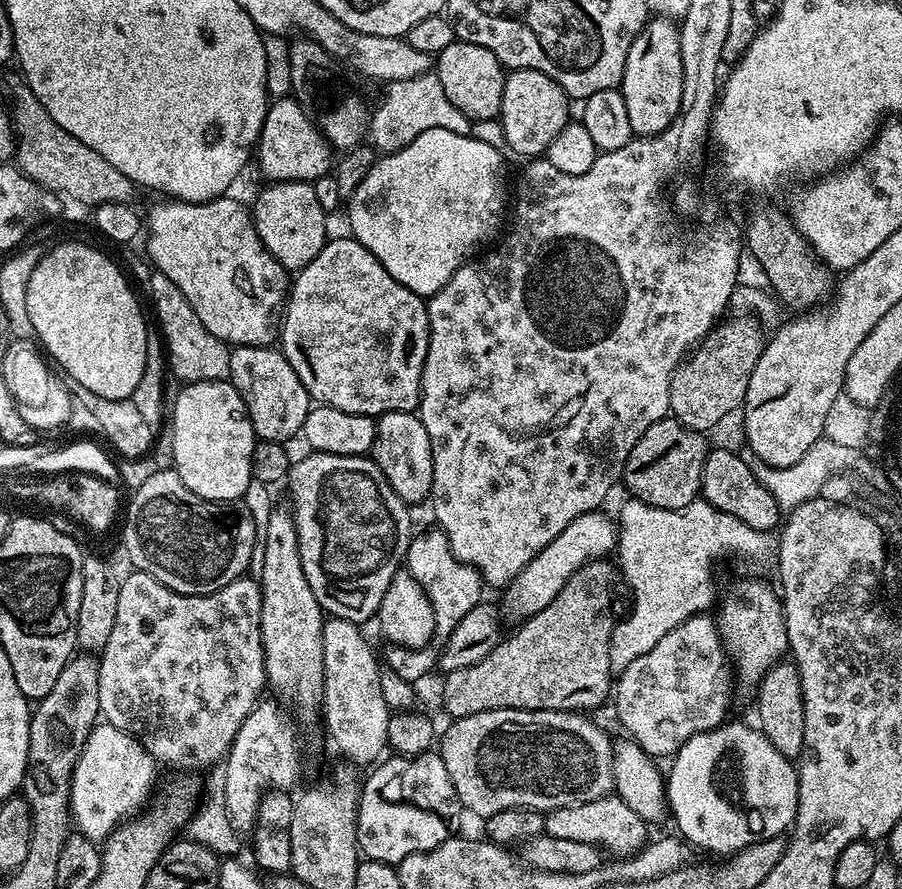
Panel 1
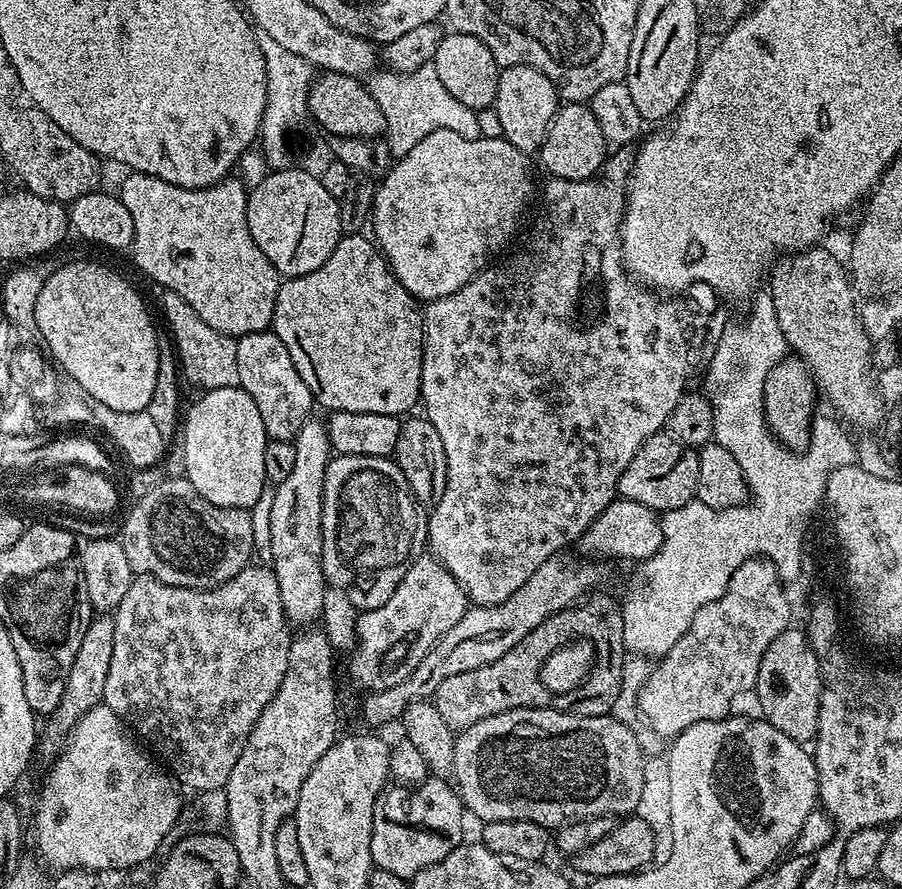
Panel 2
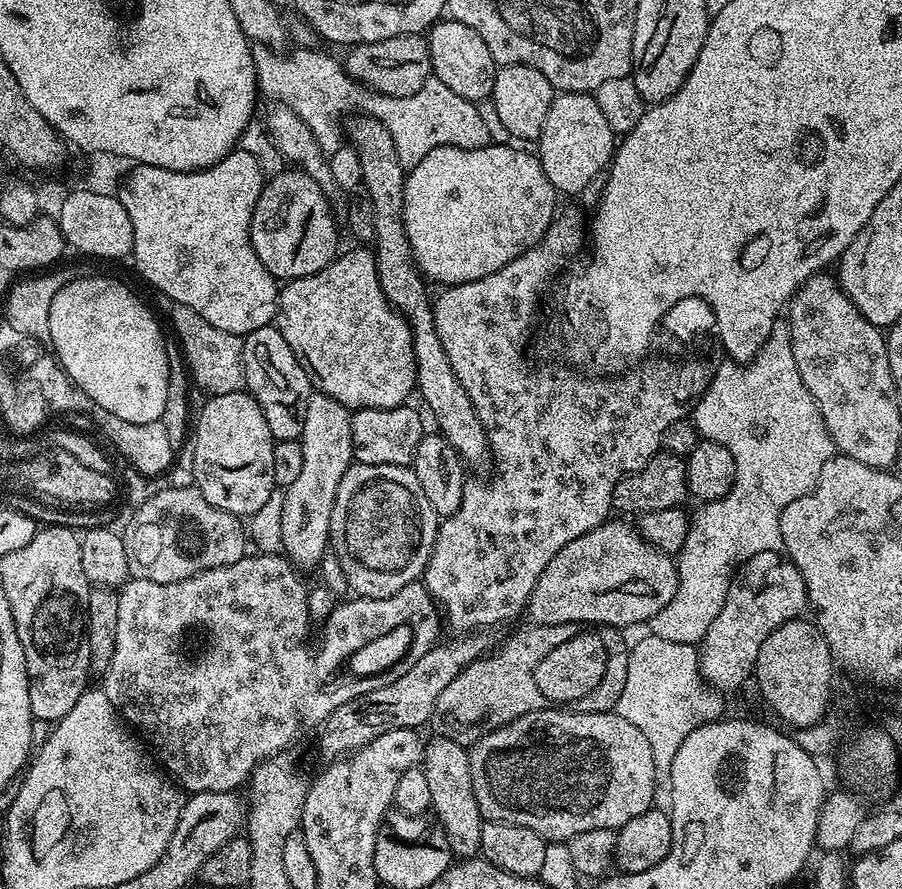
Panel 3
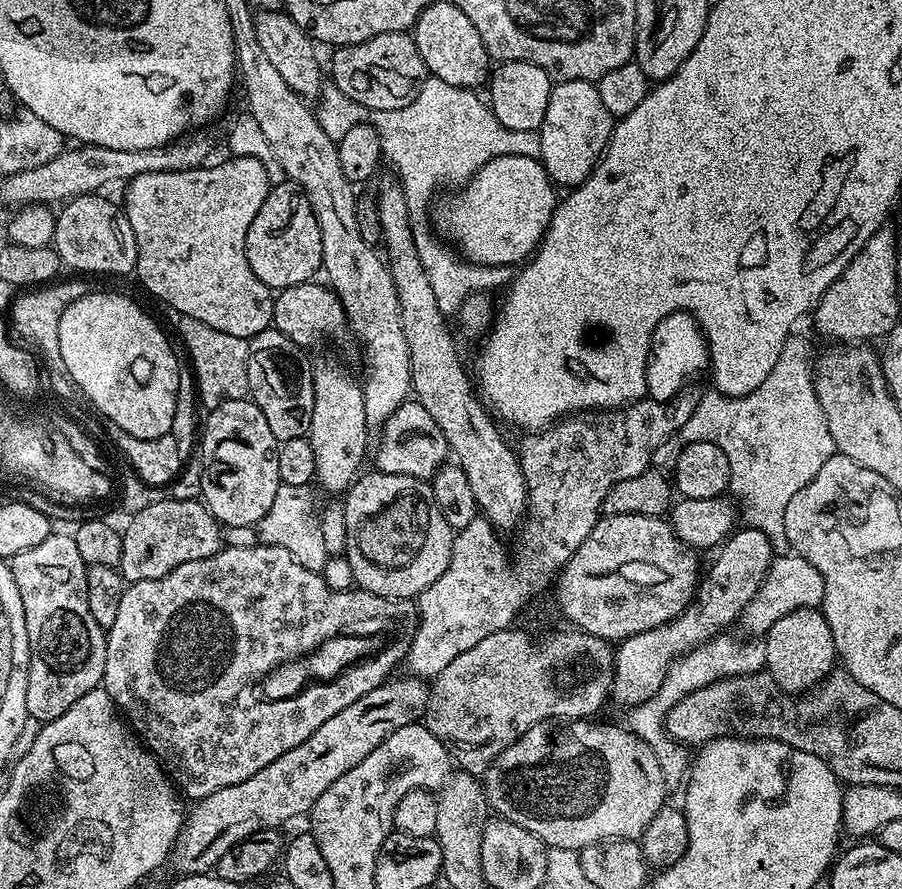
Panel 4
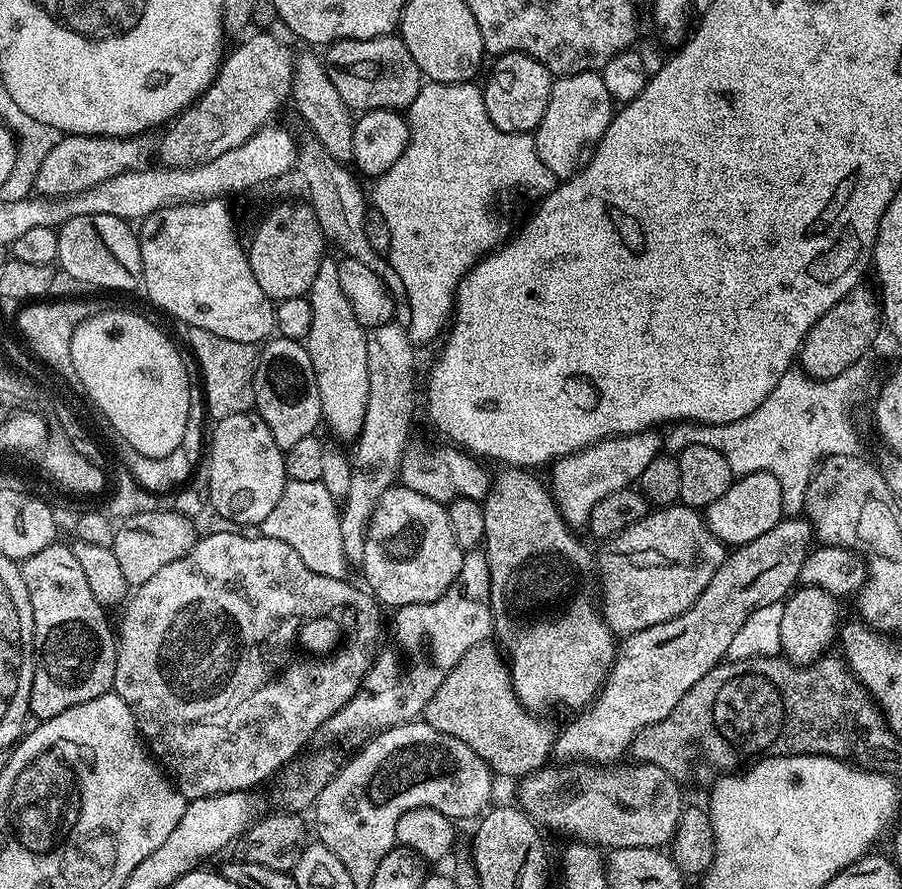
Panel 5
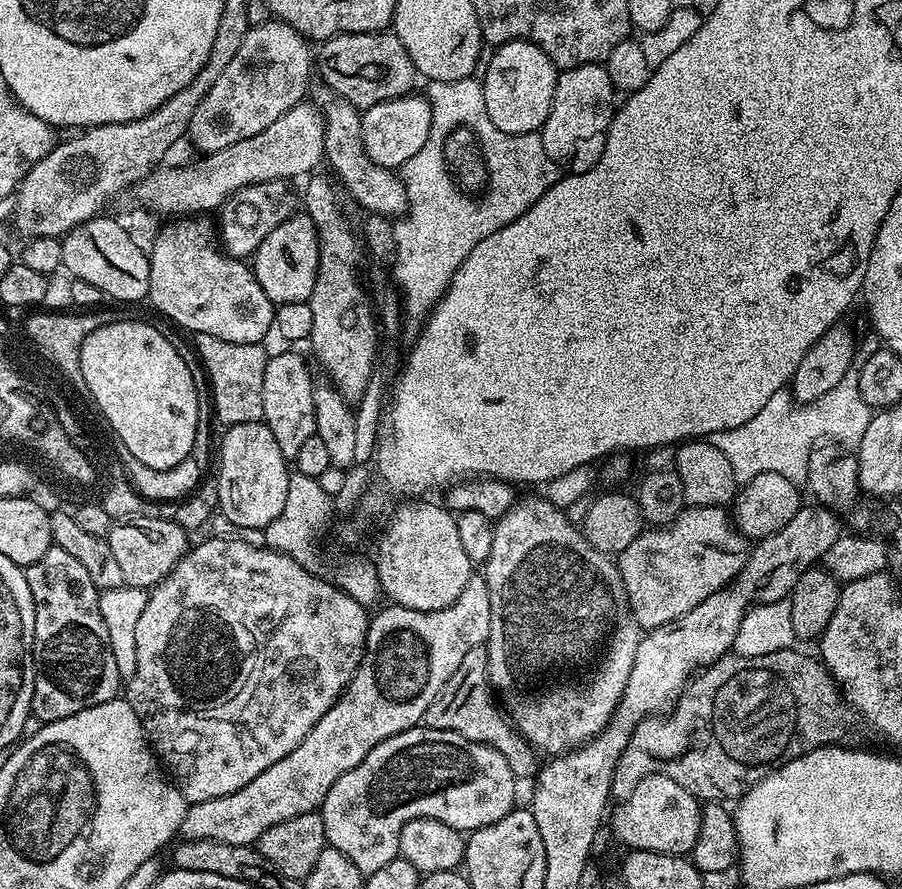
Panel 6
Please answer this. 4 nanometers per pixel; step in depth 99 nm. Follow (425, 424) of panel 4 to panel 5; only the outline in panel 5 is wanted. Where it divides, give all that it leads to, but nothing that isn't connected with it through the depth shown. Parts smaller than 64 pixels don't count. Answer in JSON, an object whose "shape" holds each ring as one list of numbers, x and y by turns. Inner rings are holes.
{"shape":[[424,440,417,444,416,441,409,443,400,463,399,483,410,490,418,490,418,494,426,494,426,498,445,506,459,496,483,501,490,487,490,474,480,465,483,463,475,455,459,447,448,442,443,443,427,444]]}

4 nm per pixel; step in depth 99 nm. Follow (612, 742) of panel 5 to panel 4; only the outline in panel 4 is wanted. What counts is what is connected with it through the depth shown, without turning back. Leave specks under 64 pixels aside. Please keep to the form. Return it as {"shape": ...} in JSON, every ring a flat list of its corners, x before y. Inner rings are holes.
{"shape":[[741,527,733,531,723,544,719,545,715,553,716,561,712,565,707,565,706,575,699,581,698,598,693,599,692,603,668,623,646,630,642,634,634,634,630,638,619,641,616,652,616,665,611,665,610,673,612,676,612,696,620,704,635,706,648,700,660,688,664,676,668,673,668,665,672,661,683,656,685,652,690,652,700,644,707,643,713,636,721,635,732,623,739,621,744,614,744,608,758,594,765,576,768,575,768,566,774,559,774,549,772,543,757,528]]}

